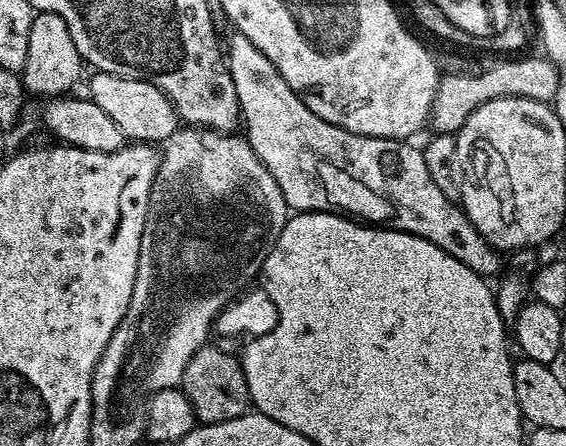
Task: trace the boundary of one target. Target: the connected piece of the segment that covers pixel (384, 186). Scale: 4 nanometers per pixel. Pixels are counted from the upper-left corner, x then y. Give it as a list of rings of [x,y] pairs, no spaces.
[[[236,32],[230,35],[229,44],[227,40],[227,65],[231,80],[235,80],[235,96],[239,96],[244,137],[248,138],[251,148],[255,148],[255,156],[267,164],[267,172],[275,176],[275,184],[279,184],[279,192],[283,192],[283,200],[287,200],[290,211],[332,212],[352,216],[365,224],[402,230],[423,240],[431,240],[435,248],[443,248],[447,256],[455,256],[455,260],[459,260],[459,264],[467,264],[471,272],[482,276],[502,273],[502,255],[491,243],[483,240],[460,205],[439,192],[435,180],[431,180],[431,172],[427,172],[420,145],[412,146],[412,141],[400,138],[363,136],[324,122],[311,112],[311,108],[307,108],[300,94],[287,84],[287,80],[283,80],[283,76],[279,76],[279,68],[275,68],[275,64],[271,64],[271,60],[267,60],[267,56],[263,56],[263,52],[247,40],[247,36]]]

